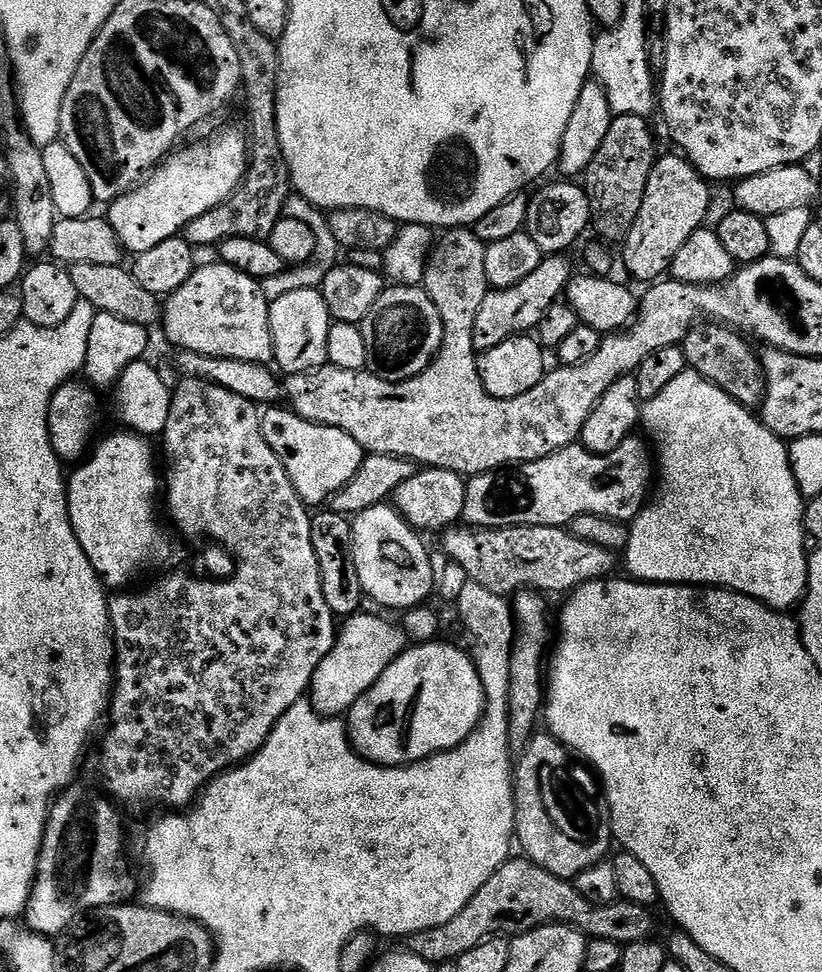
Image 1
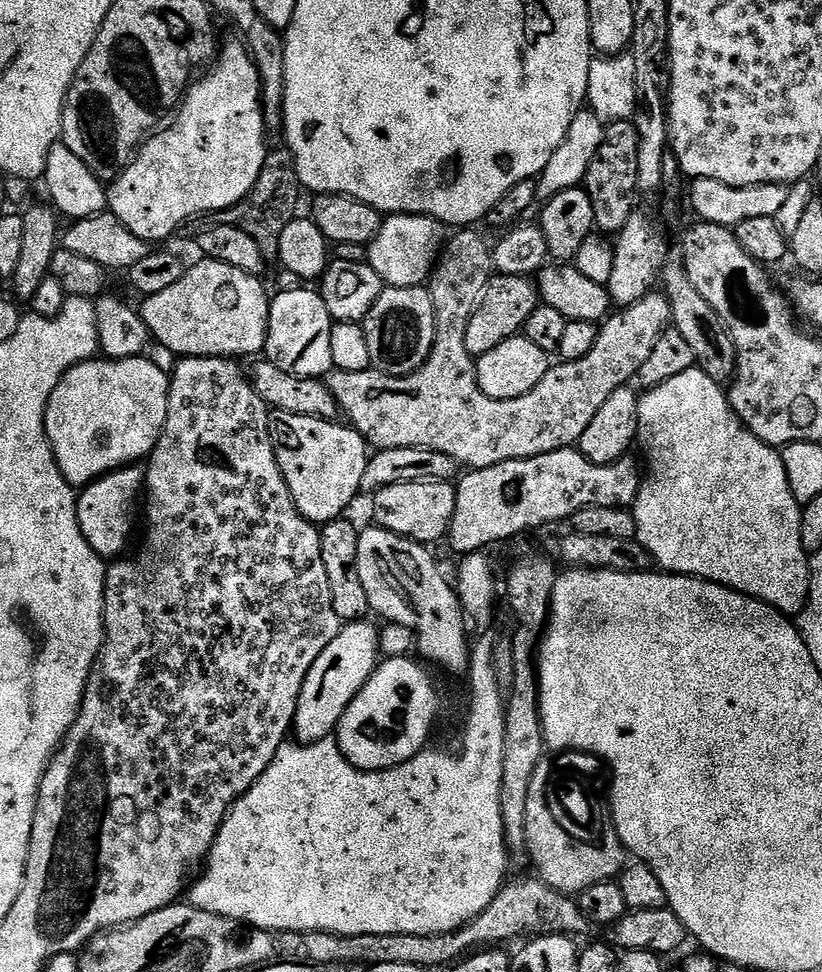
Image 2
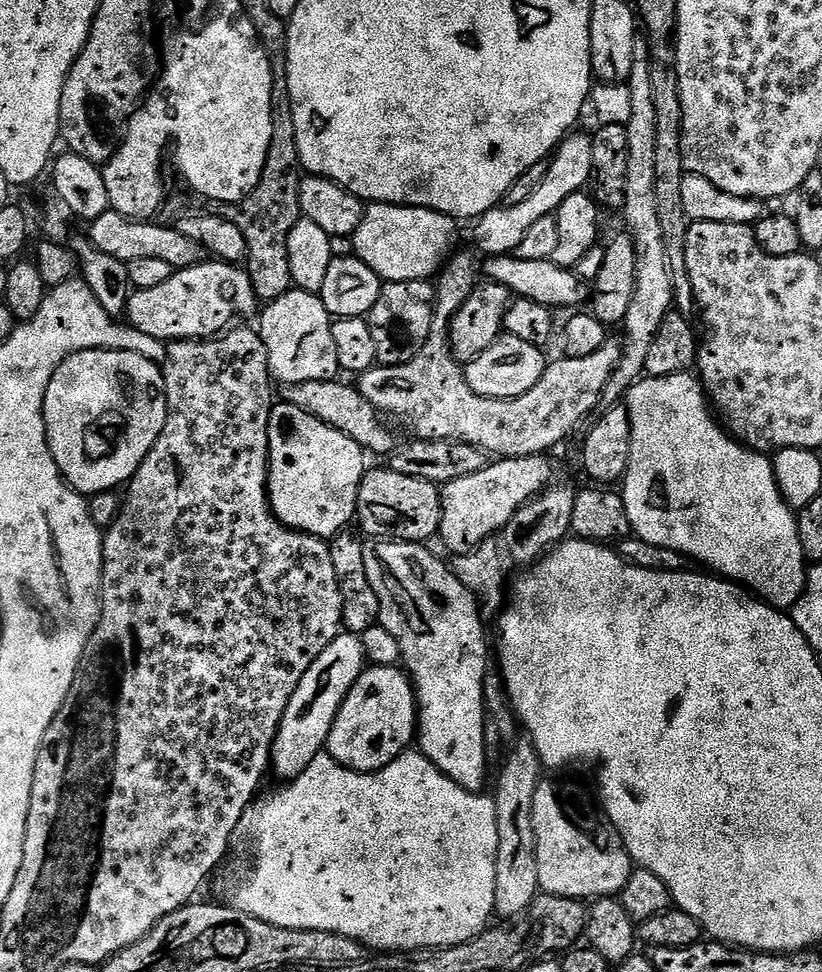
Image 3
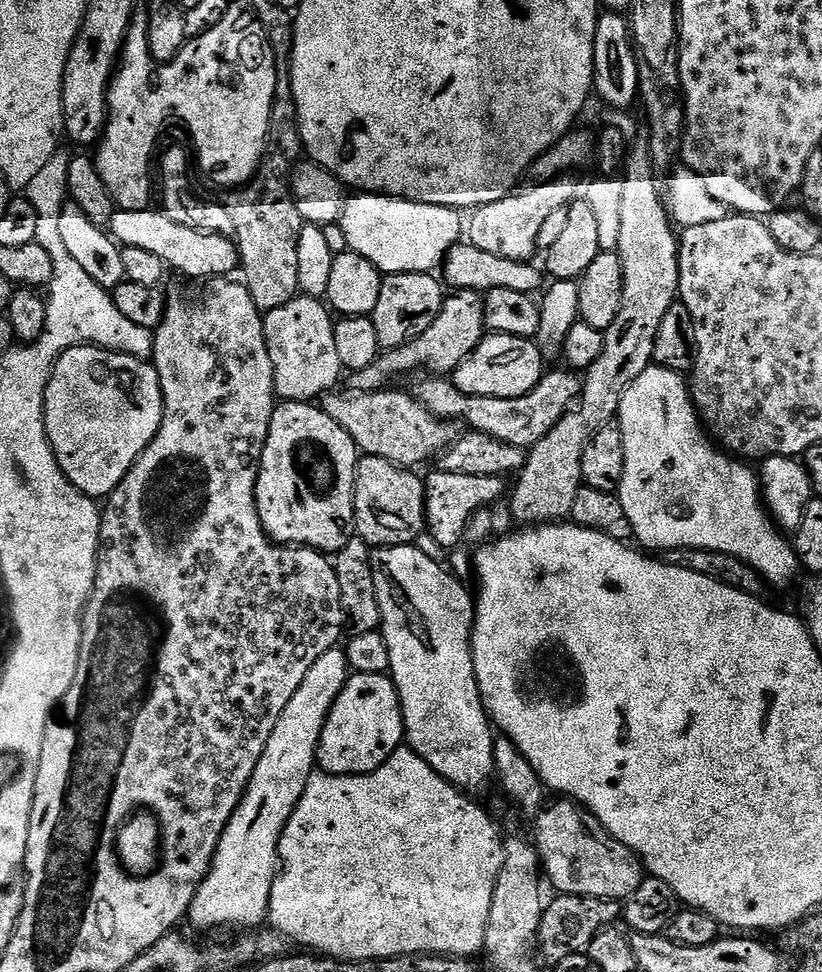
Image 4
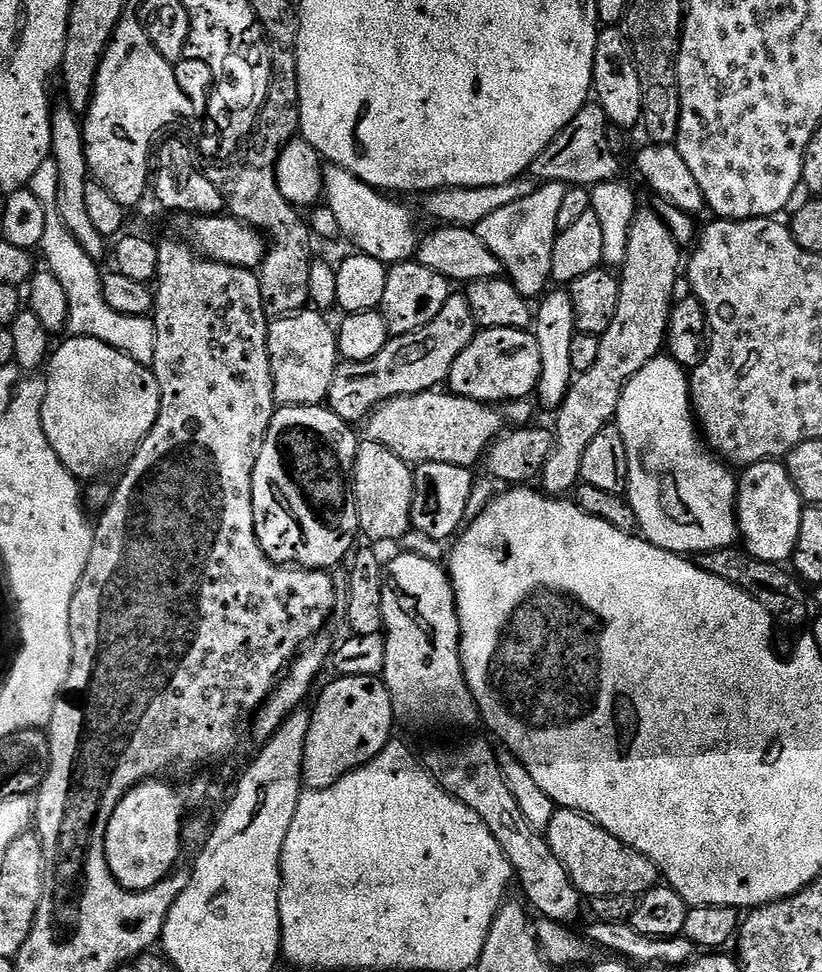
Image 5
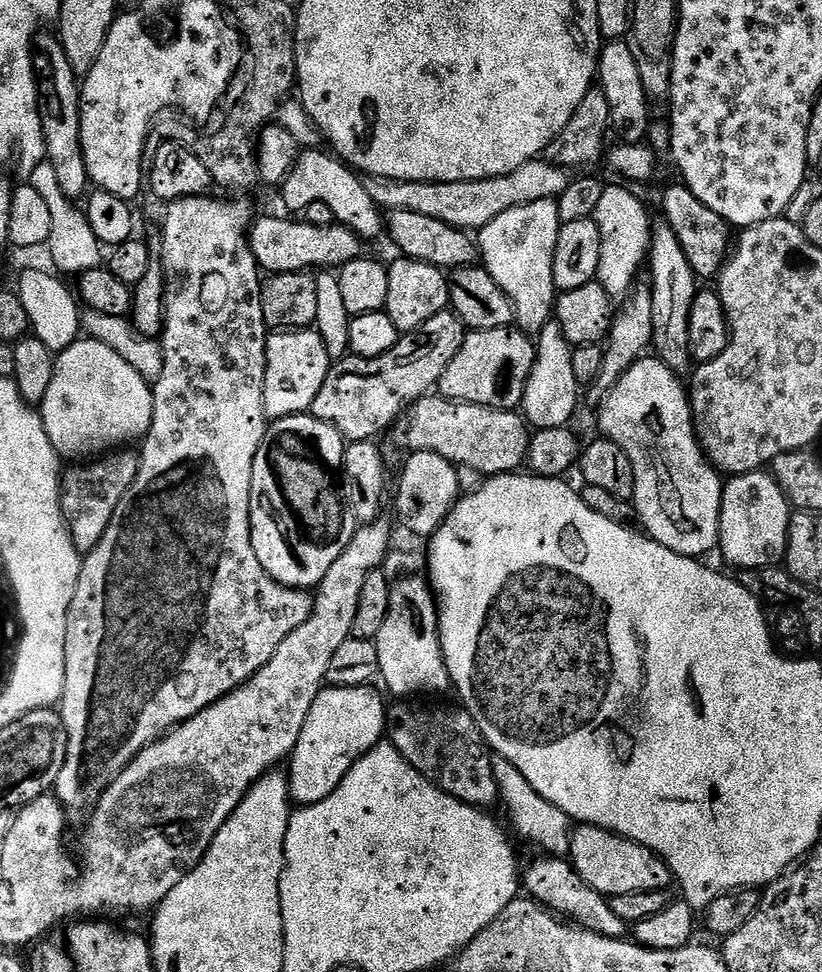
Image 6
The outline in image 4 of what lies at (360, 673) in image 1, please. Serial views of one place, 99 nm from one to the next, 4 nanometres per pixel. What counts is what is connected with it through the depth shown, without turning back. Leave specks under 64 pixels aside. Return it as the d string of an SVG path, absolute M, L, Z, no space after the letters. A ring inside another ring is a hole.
M334 647L326 654L322 654L322 658L314 662L314 666L310 666L310 674L302 678L302 686L298 686L298 690L294 690L294 698L286 702L286 710L282 710L282 718L278 718L278 726L274 726L274 734L270 734L270 742L266 742L266 750L262 750L262 758L258 758L258 766L254 766L254 774L246 786L242 802L234 810L218 842L214 862L202 886L198 886L198 894L194 894L194 902L187 915L187 919L192 920L194 927L224 930L229 926L235 926L240 930L255 930L267 921L272 883L276 881L280 864L280 835L284 832L286 822L294 814L306 790L308 779L314 774L314 769L317 767L316 751L318 742L322 738L322 726L342 686L348 681L349 675L346 654L339 647Z

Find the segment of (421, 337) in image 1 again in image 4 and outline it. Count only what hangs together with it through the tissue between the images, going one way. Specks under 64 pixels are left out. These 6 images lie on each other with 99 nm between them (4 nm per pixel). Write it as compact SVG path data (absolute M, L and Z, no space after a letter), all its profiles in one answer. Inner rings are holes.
M431 272L385 275L378 290L378 306L374 306L370 317L381 349L406 346L406 342L414 342L414 338L426 334L442 310L445 295L445 285Z

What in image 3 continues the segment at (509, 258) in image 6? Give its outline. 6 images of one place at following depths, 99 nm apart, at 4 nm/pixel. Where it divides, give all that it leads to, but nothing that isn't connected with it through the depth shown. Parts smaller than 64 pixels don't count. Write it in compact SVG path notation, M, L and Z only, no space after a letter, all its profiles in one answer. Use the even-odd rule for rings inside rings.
M588 134L587 136L576 135L569 135L561 143L548 164L546 178L542 178L538 190L534 190L534 194L530 194L530 198L526 198L526 202L491 208L489 212L482 214L475 221L476 244L484 251L485 257L506 256L515 253L518 242L522 242L522 237L529 232L530 226L534 226L534 222L553 215L558 210L558 206L562 206L562 202L566 202L566 198L570 198L570 194L583 192L589 187L590 181L593 179L593 155L591 153L593 137Z

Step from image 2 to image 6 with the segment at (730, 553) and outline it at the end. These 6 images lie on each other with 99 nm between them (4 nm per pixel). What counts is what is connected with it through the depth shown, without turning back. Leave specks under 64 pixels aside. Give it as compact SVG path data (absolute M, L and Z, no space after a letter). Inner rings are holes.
M659 358L640 359L630 366L626 374L608 391L608 397L599 405L600 428L605 437L613 440L630 458L634 466L634 494L631 503L636 509L643 531L662 546L683 556L704 558L708 551L720 543L720 515L725 481L721 473L708 463L704 449L696 439L692 424L692 406L689 393L680 385L681 377L671 372Z

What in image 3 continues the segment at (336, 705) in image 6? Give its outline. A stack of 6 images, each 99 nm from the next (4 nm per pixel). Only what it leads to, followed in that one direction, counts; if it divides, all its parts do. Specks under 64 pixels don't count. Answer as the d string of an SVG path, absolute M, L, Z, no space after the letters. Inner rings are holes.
M368 666L334 718L326 752L355 772L382 772L387 764L413 747L417 732L418 705L411 679L399 667Z

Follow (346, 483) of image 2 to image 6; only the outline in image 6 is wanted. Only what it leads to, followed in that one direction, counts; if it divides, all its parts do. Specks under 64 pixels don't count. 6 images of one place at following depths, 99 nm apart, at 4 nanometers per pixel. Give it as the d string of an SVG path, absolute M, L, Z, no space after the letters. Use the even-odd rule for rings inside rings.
M311 414L287 416L269 423L264 441L254 458L252 497L250 498L250 530L252 545L262 570L287 588L315 589L326 578L326 570L338 562L342 550L356 533L342 495L344 471L344 435L332 424Z

